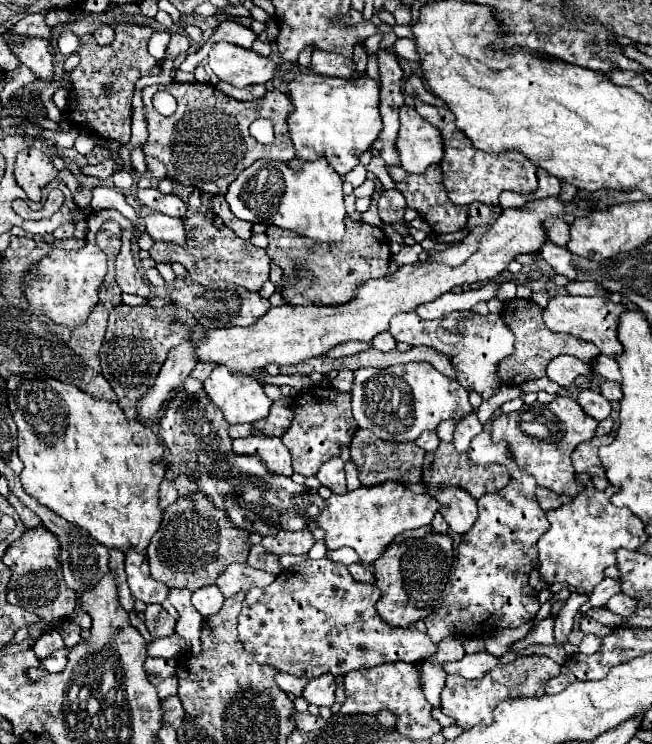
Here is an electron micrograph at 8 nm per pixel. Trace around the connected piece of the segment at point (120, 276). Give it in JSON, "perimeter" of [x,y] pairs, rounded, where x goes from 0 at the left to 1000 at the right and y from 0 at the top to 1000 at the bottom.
{"perimeter":[[[187,310],[187,335],[178,345],[178,380],[189,394],[227,402],[233,383],[227,378],[221,378],[218,367],[209,359],[209,348],[199,337],[202,319],[206,319],[206,310]]]}

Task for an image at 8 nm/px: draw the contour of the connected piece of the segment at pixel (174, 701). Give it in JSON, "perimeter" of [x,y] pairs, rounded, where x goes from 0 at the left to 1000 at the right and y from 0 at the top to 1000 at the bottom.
{"perimeter":[[[264,934],[264,937],[252,940],[248,950],[252,950],[252,972],[276,977],[279,966],[282,966],[282,950],[279,950],[273,934]]]}

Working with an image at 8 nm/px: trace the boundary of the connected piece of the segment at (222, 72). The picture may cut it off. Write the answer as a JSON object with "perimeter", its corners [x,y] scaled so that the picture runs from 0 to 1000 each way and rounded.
{"perimeter":[[[331,58],[322,66],[319,87],[340,109],[359,117],[411,112],[423,95],[423,85],[414,77],[356,58]]]}

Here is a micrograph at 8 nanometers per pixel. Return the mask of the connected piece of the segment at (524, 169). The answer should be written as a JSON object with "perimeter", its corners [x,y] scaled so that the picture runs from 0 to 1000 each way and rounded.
{"perimeter":[[[638,136],[638,149],[678,179],[681,214],[675,224],[681,230],[681,249],[693,273],[721,276],[727,270],[736,270],[742,276],[764,276],[764,265],[770,257],[810,262],[825,254],[822,224],[816,224],[816,219],[804,214],[804,208],[791,208],[791,203],[785,208],[770,208],[767,214],[758,214],[758,208],[742,208],[739,203],[730,203],[730,198],[718,192],[715,181],[696,168],[696,155],[690,155],[690,147],[675,147]]]}

